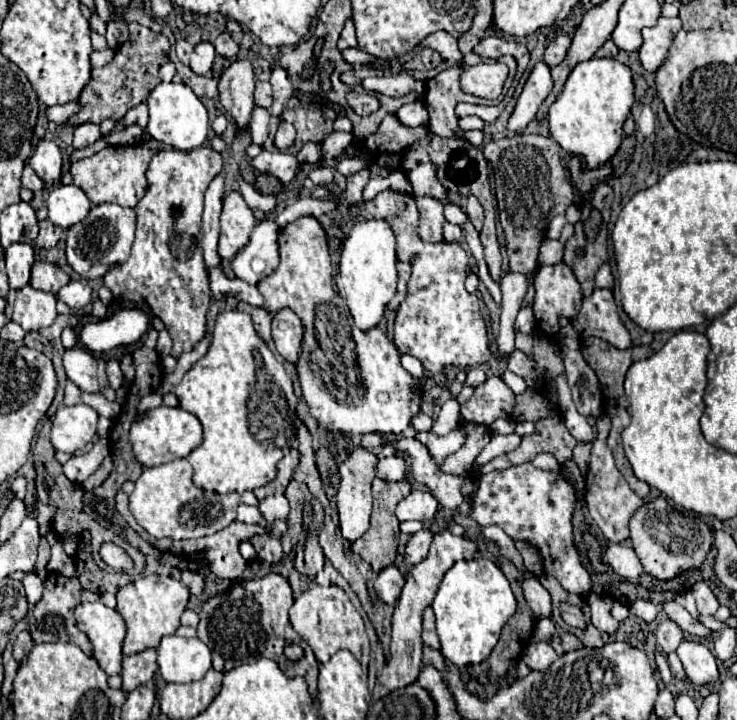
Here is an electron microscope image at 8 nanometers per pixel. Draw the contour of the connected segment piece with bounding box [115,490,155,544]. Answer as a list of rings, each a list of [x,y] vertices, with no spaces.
[[[121,490],[117,492],[115,506],[117,512],[119,512],[127,522],[129,522],[129,526],[131,526],[131,528],[135,528],[135,530],[137,530],[137,532],[147,540],[147,542],[151,542],[151,544],[155,542],[155,538],[151,538],[151,536],[149,536],[149,534],[147,534],[147,532],[145,532],[145,530],[135,522],[135,518],[133,518],[133,514],[131,514],[129,509],[129,496],[125,494],[125,492],[121,492]]]

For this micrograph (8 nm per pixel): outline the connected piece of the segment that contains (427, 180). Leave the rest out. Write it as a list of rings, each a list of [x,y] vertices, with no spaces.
[[[423,163],[407,172],[407,180],[413,186],[415,196],[431,196],[437,200],[447,198],[445,186],[437,179],[437,168],[433,163]]]

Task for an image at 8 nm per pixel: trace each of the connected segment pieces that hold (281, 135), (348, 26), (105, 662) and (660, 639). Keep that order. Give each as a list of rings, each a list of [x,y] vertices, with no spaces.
[[[279,128],[279,132],[277,132],[277,138],[275,138],[275,146],[279,148],[279,150],[285,150],[285,148],[289,148],[291,144],[293,144],[293,138],[295,138],[295,134],[293,134],[293,130],[291,128]]]
[[[351,20],[345,22],[345,28],[341,32],[341,38],[337,42],[337,48],[339,50],[345,50],[345,48],[355,48],[357,46],[357,40],[355,40],[355,26]]]
[[[81,602],[75,608],[77,626],[93,644],[93,658],[107,676],[121,672],[121,644],[125,638],[125,622],[121,614],[103,602]]]
[[[663,620],[657,628],[657,646],[663,654],[675,652],[683,642],[683,630],[673,620]]]

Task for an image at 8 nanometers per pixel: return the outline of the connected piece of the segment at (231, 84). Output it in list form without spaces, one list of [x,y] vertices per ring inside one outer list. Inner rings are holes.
[[[237,60],[219,78],[219,100],[233,116],[239,130],[245,130],[255,108],[253,102],[255,74],[249,60]]]

